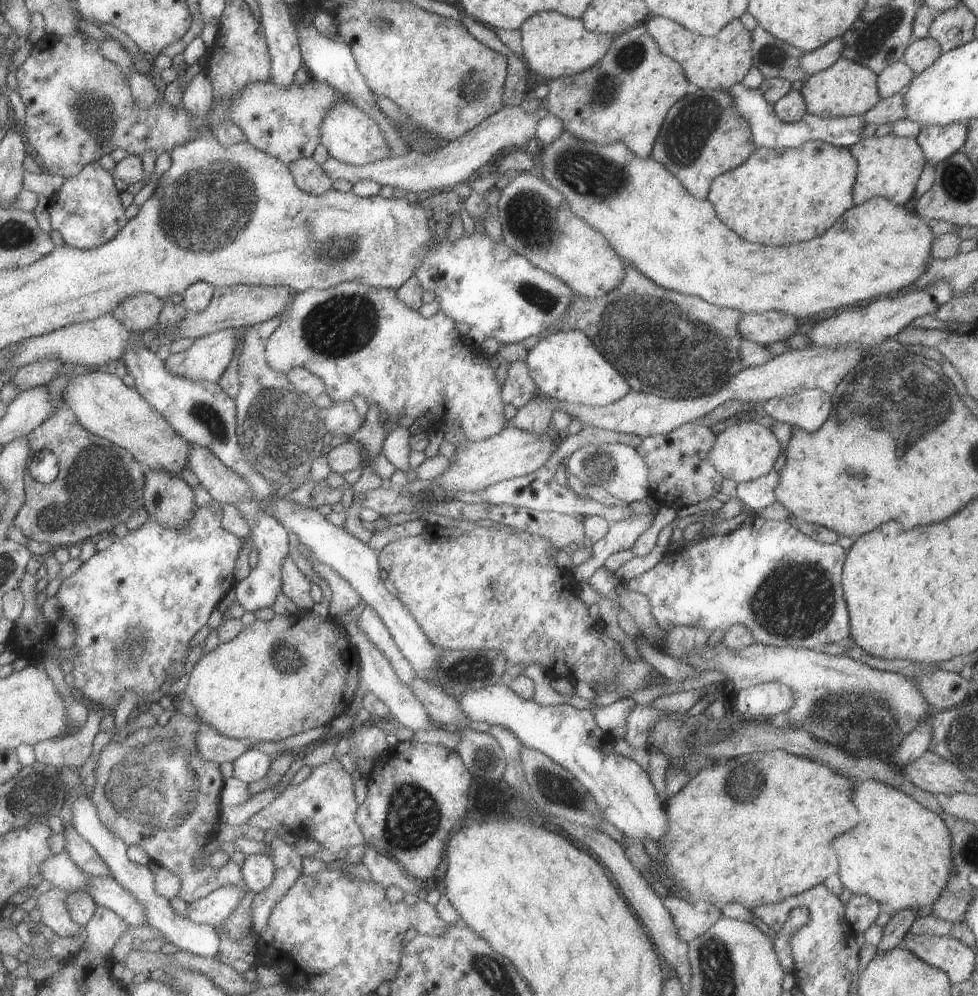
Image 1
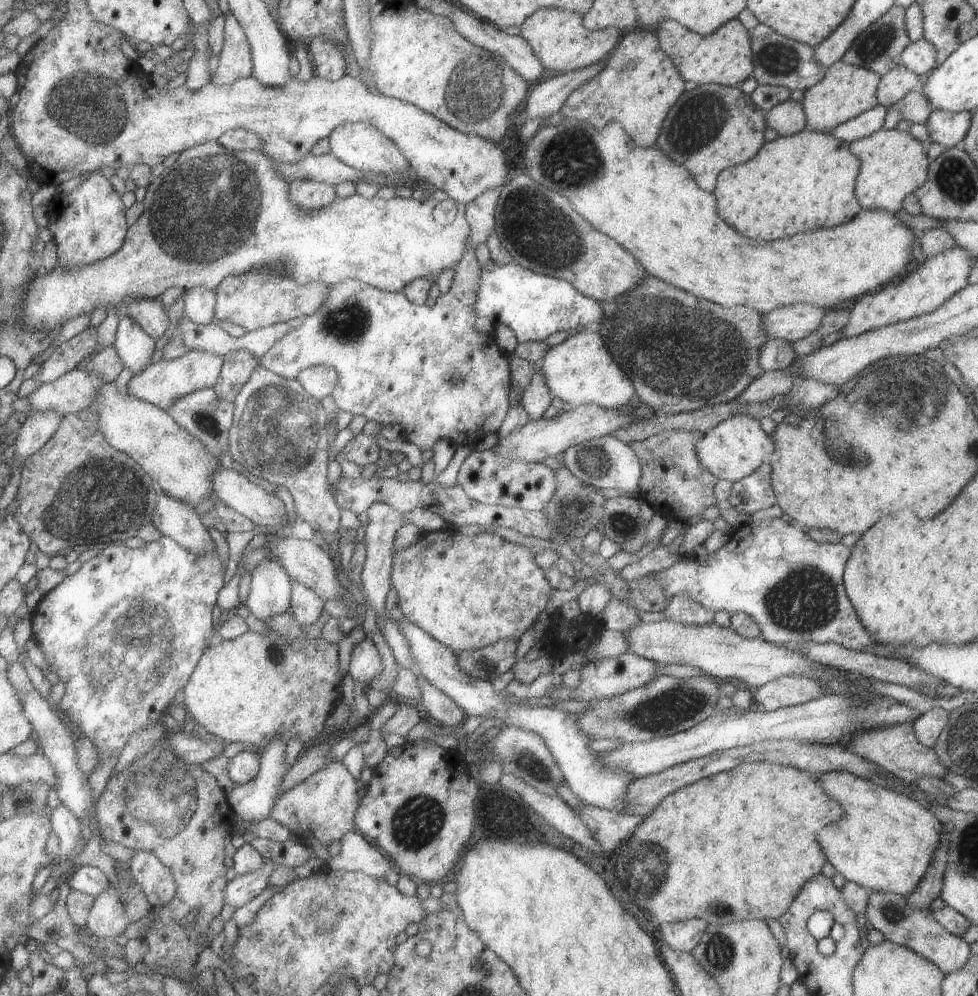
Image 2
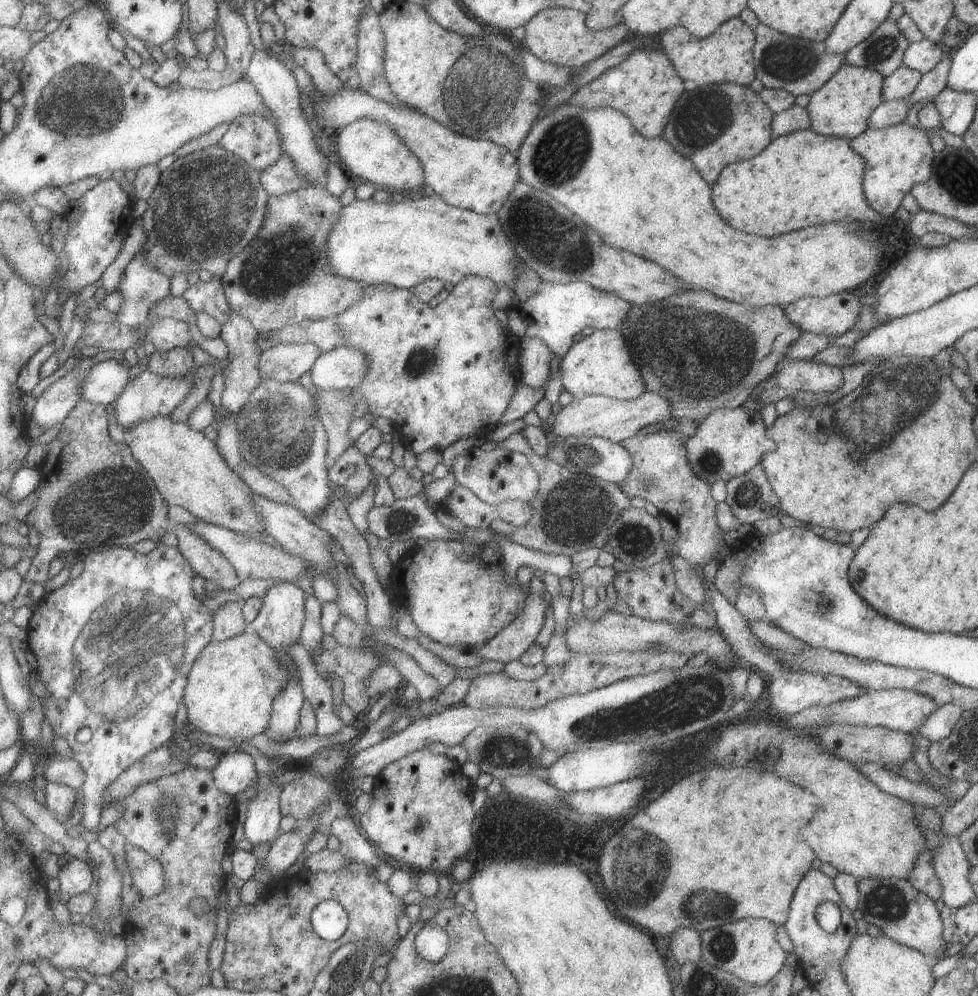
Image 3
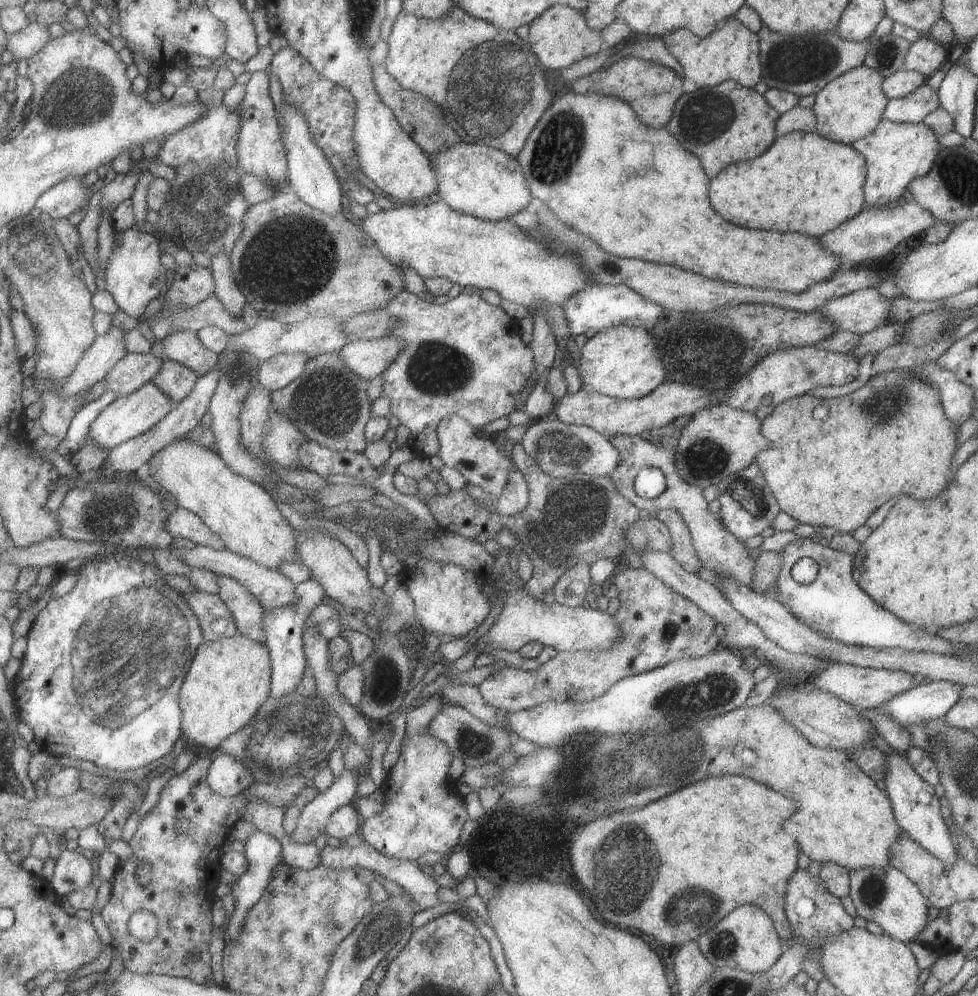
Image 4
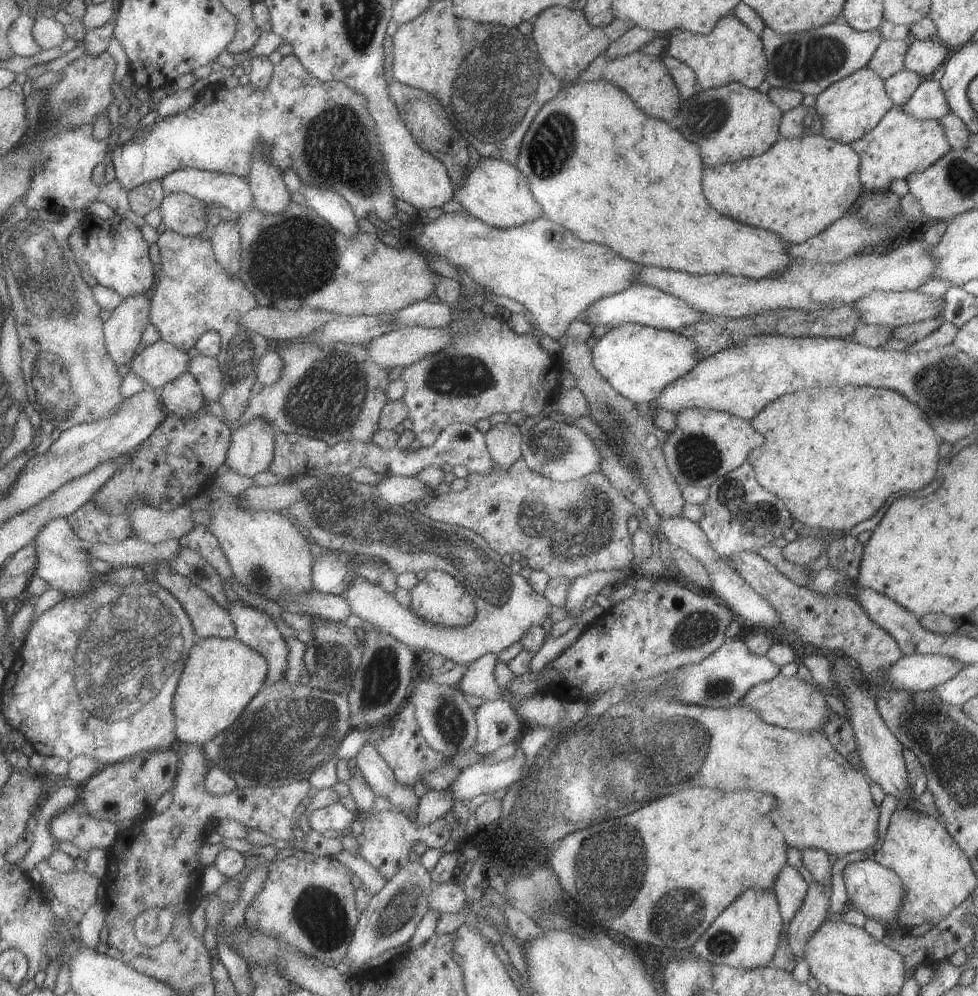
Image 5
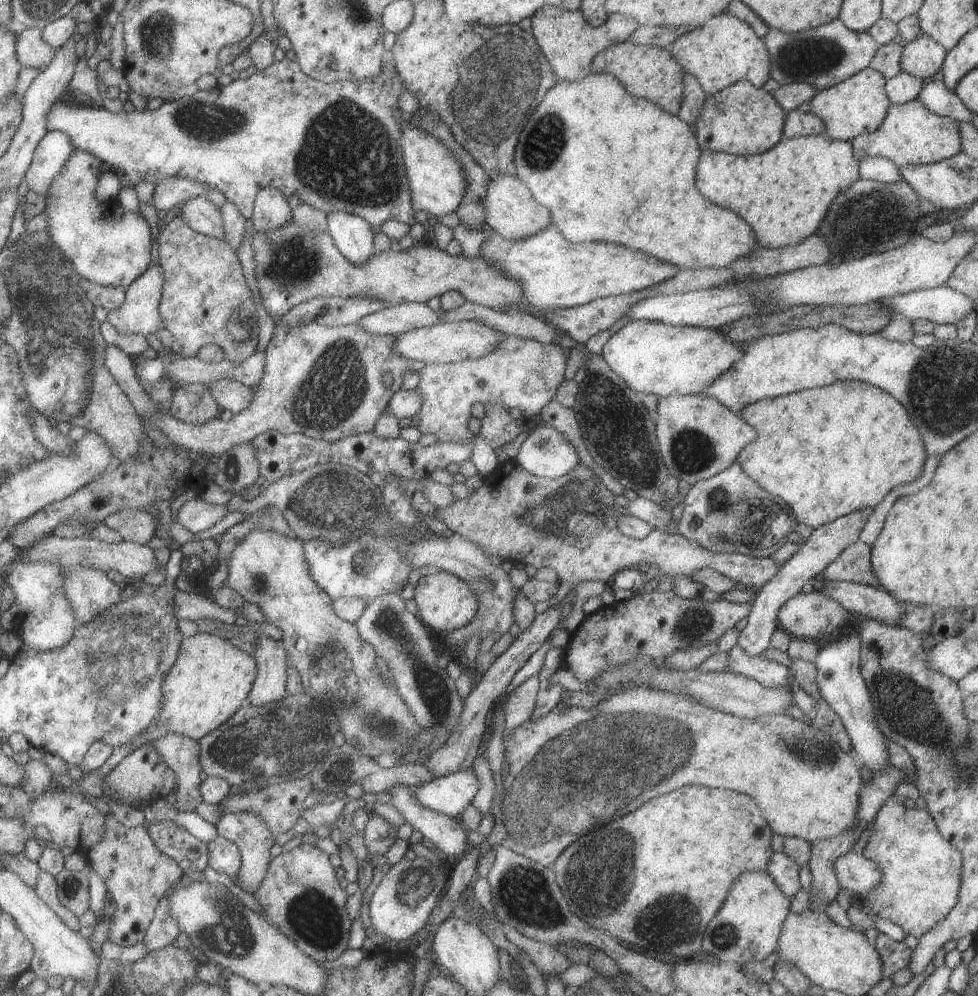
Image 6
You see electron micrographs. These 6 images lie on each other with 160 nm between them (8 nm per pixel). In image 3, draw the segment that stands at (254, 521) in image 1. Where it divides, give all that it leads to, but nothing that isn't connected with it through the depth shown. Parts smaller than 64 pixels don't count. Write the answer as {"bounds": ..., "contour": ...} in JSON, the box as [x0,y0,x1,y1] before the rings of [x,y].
{"bounds":[248,581,306,669],"contour":[[[280,581],[271,586],[262,599],[262,605],[248,625],[249,630],[259,635],[259,638],[274,650],[274,659],[283,669],[294,668],[295,664],[288,653],[288,648],[298,642],[304,623],[304,602],[306,593],[299,589],[299,584]]]}

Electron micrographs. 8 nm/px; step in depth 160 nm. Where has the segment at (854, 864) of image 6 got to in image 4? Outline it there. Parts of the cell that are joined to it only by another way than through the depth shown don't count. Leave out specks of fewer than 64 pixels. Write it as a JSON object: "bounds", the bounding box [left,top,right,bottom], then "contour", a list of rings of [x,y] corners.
{"bounds":[848,865,927,944],"contour":[[[891,865],[860,868],[848,871],[849,898],[856,910],[856,916],[877,923],[883,933],[903,944],[914,941],[927,922],[927,905],[919,889]]]}

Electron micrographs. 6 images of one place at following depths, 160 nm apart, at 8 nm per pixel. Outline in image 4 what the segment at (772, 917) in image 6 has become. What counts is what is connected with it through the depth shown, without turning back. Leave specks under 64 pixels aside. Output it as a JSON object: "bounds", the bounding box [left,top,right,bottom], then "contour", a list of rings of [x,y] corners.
{"bounds":[694,904,785,974],"contour":[[[754,904],[739,905],[694,941],[705,960],[715,968],[729,967],[755,974],[765,972],[785,949],[769,915]]]}

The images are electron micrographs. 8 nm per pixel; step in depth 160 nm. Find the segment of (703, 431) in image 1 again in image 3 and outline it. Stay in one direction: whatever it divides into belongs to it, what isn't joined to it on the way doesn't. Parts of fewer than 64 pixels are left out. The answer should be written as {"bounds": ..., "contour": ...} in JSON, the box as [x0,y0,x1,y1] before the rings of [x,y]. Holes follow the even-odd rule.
{"bounds":[617,431,725,568],"contour":[[[661,431],[650,435],[643,435],[641,432],[637,432],[631,438],[622,440],[620,444],[629,453],[632,467],[626,478],[619,482],[617,486],[629,499],[633,496],[635,498],[643,498],[645,502],[653,504],[659,513],[667,516],[678,528],[676,553],[688,560],[693,566],[696,565],[702,568],[708,562],[721,564],[725,559],[723,554],[719,552],[724,545],[723,534],[725,531],[721,530],[716,523],[716,502],[711,498],[710,485],[699,480],[688,465],[684,447],[685,440],[687,439],[684,439],[683,435],[675,431]],[[645,479],[650,480],[648,488],[642,485]]]}

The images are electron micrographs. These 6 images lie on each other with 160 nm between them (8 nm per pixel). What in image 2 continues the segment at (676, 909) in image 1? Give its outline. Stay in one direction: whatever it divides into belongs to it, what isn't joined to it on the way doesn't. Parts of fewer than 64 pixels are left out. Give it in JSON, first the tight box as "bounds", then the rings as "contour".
{"bounds":[659,919,708,953],"contour":[[[689,919],[659,924],[663,942],[672,951],[690,953],[708,924],[703,919]]]}

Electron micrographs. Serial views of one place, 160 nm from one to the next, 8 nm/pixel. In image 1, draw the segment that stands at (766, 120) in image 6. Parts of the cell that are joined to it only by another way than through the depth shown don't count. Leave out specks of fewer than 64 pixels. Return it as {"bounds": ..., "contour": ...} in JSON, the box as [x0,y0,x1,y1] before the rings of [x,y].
{"bounds":[650,89,754,198],"contour":[[[696,89],[693,94],[685,94],[678,98],[664,114],[664,119],[658,128],[650,156],[662,166],[665,166],[671,174],[677,176],[683,188],[695,196],[695,198],[707,198],[709,185],[715,176],[725,171],[737,168],[754,150],[750,126],[748,122],[737,112],[729,91],[719,89]]]}

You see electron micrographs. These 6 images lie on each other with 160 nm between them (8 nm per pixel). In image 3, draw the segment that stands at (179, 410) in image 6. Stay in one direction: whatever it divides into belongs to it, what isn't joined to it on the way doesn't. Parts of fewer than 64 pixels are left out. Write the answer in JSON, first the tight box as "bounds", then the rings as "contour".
{"bounds":[147,348,195,377],"contour":[[[175,348],[164,353],[154,352],[149,356],[147,368],[157,376],[181,377],[195,370],[195,365],[189,350]]]}

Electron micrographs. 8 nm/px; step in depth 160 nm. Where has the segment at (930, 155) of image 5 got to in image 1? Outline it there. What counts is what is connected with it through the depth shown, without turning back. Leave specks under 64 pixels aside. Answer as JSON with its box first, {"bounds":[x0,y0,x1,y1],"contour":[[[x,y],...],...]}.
{"bounds":[848,133,925,206],"contour":[[[893,133],[885,136],[872,135],[859,139],[848,149],[857,163],[856,177],[852,186],[854,205],[860,205],[874,196],[882,196],[902,206],[913,196],[915,184],[919,180],[925,161],[923,151],[914,138],[900,137]]]}

